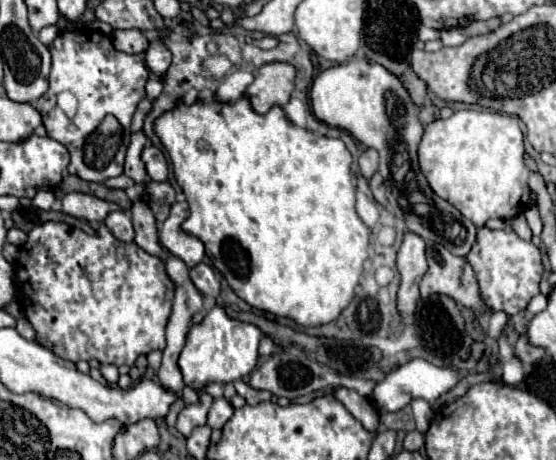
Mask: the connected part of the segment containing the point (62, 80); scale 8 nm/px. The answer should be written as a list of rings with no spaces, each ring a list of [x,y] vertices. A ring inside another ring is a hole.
[[[99,30],[61,32],[49,44],[49,52],[53,58],[49,90],[39,100],[35,100],[33,106],[43,116],[43,126],[47,128],[47,136],[49,138],[55,136],[57,142],[67,146],[71,154],[71,162],[67,168],[69,174],[75,174],[87,182],[105,182],[113,176],[123,174],[123,156],[115,156],[115,160],[111,160],[111,164],[103,164],[103,168],[91,168],[91,164],[83,160],[83,144],[87,144],[87,136],[95,132],[95,128],[107,114],[113,114],[121,122],[123,132],[127,132],[137,104],[141,102],[141,98],[145,98],[145,82],[149,70],[143,58],[139,58],[137,54],[129,56],[115,50],[111,38]],[[61,90],[69,90],[79,100],[79,108],[73,118],[67,118],[65,112],[57,106],[57,94]]]

